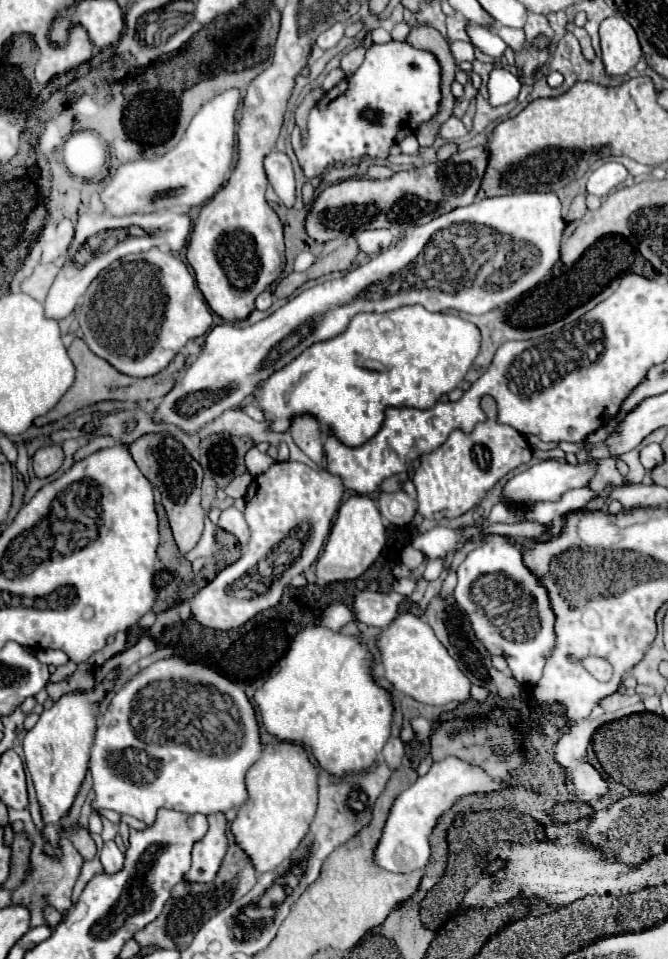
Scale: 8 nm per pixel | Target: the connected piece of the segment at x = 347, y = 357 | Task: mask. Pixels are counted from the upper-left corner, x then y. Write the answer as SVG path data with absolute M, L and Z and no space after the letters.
M418 304L402 306L384 314L362 312L352 318L352 322L342 334L308 346L284 368L270 374L268 380L258 386L260 394L256 396L256 404L264 410L270 422L268 430L272 432L288 432L296 416L308 414L318 420L324 434L332 432L344 446L358 448L380 430L386 416L386 408L430 408L440 400L440 396L454 390L466 376L478 350L478 328L454 314L434 314Z

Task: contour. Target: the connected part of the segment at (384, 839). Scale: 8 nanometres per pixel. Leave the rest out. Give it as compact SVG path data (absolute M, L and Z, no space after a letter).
M446 758L438 764L432 764L426 776L418 778L410 788L398 794L394 800L390 814L386 818L386 824L382 828L382 836L374 848L372 860L382 870L388 872L416 872L424 870L430 858L430 844L428 838L432 834L432 828L442 812L446 812L460 796L472 794L472 792L492 792L500 790L502 782L492 780L488 774L484 774L480 768L466 766L466 762L458 758Z

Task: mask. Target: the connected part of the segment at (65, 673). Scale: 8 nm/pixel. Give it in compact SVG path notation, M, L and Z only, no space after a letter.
M66 662L64 666L58 666L58 670L50 676L50 682L60 682L60 680L68 678L74 670L76 670L76 664L74 662Z

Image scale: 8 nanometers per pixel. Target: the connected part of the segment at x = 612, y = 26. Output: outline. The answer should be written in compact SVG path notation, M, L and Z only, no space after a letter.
M610 16L600 24L600 46L608 76L626 76L642 56L638 36L622 16Z

